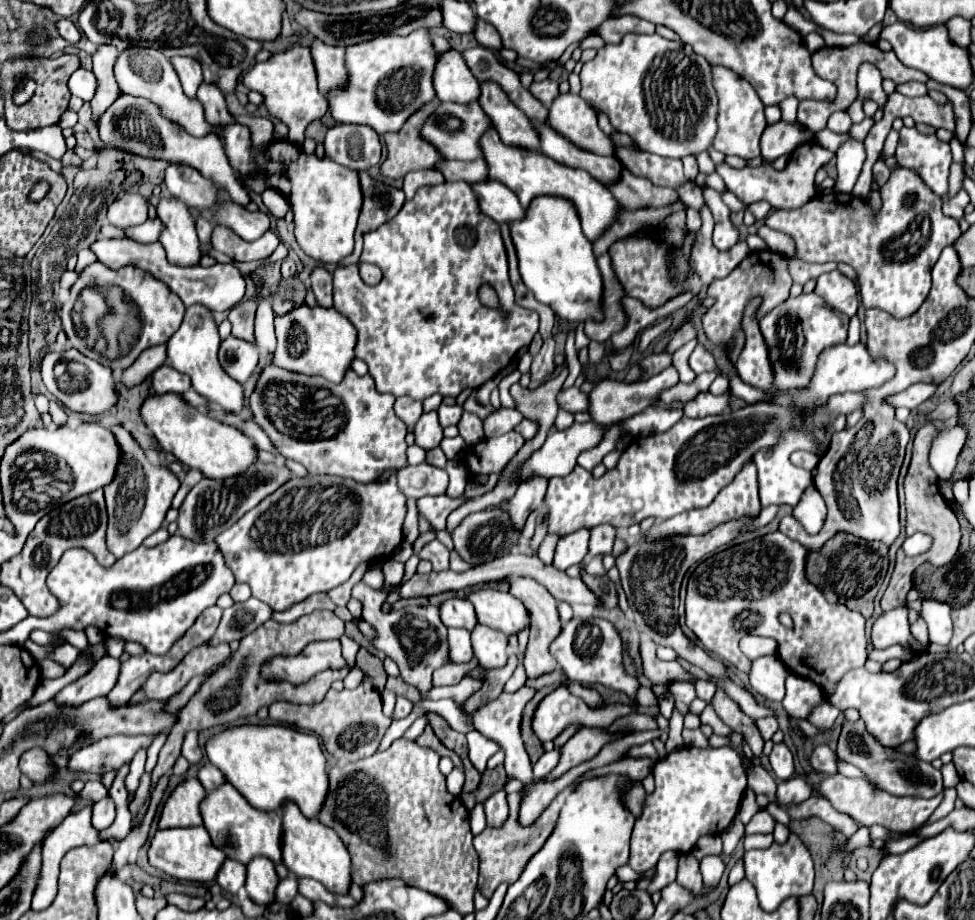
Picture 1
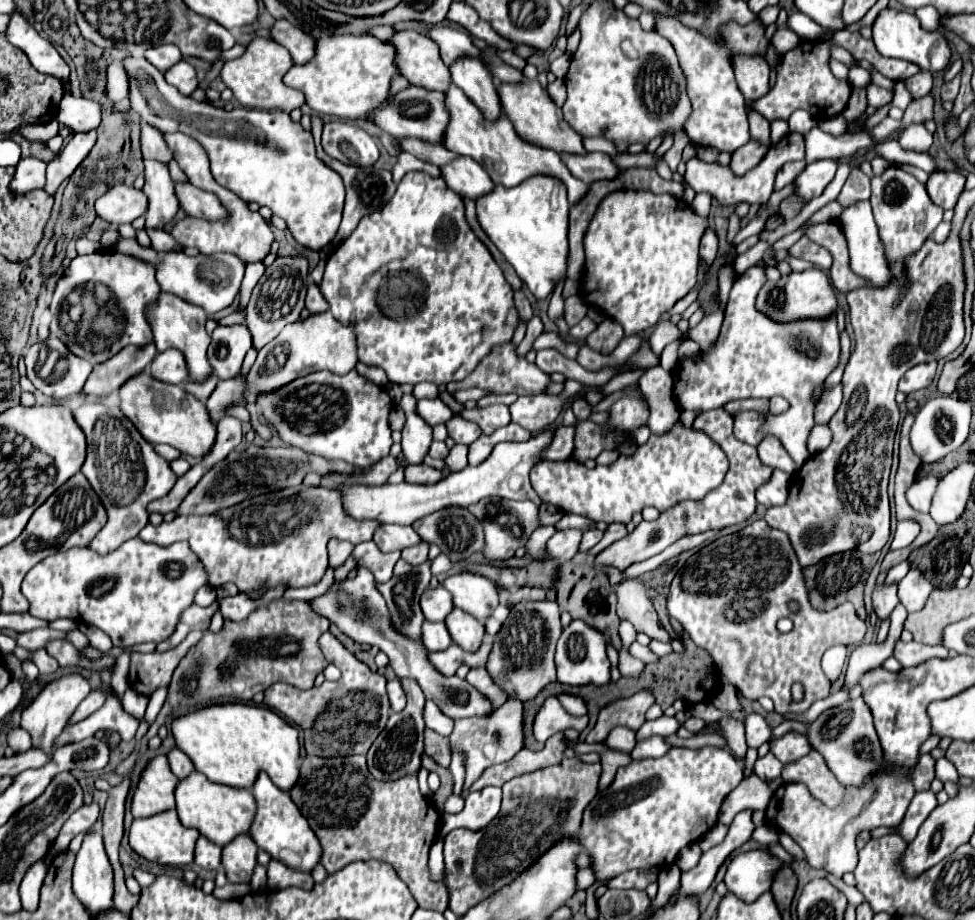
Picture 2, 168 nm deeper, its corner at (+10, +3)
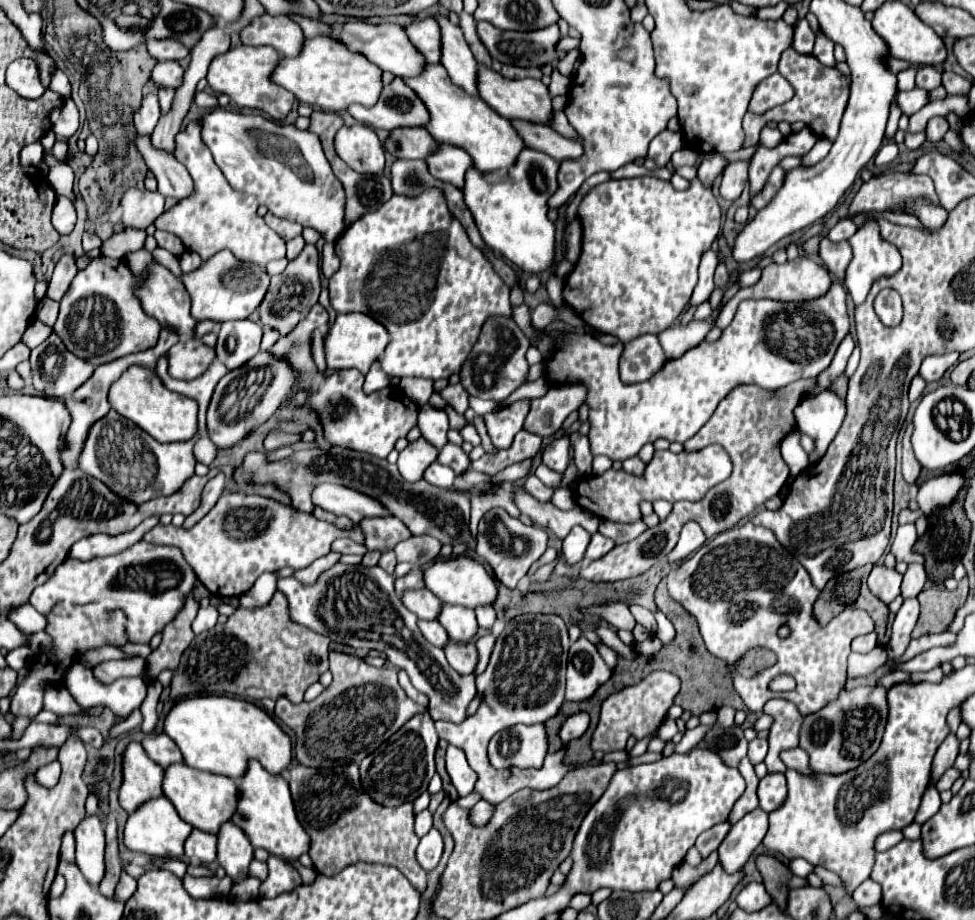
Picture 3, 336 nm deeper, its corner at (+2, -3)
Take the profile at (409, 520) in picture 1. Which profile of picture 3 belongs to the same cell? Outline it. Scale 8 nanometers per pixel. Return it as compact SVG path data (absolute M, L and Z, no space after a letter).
M419 437L417 441L409 443L401 453L399 453L399 461L397 461L397 467L399 467L399 473L405 481L409 483L415 483L423 477L425 469L437 459L437 449L425 441L423 437Z

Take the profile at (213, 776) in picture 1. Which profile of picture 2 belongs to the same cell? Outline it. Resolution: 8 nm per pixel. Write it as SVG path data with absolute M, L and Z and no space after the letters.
M177 747L167 753L167 759L169 759L169 767L171 767L173 775L177 775L177 779L185 779L191 771L195 771L189 757L185 753L181 753Z

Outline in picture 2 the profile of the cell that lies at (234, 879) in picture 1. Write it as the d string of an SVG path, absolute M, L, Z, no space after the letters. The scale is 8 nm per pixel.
M199 835L193 859L195 859L195 865L209 869L209 871L215 871L221 865L221 847L213 845L207 837Z

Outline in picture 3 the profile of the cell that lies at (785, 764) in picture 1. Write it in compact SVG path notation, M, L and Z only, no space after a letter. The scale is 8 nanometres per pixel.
M767 773L761 781L759 781L759 807L763 811L773 811L773 807L781 805L781 799L785 799L787 795L787 781L783 773Z

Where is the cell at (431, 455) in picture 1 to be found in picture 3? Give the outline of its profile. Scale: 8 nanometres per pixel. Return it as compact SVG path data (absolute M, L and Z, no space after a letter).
M447 443L447 445L439 451L437 461L439 461L441 465L451 467L457 475L461 475L461 473L469 467L469 457L463 453L461 447L457 447L457 445L453 445L453 443Z

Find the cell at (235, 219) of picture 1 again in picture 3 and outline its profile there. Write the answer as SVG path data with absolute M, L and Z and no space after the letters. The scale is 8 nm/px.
M139 135L135 145L137 145L139 153L143 155L147 167L155 175L155 179L159 183L157 191L163 197L173 197L175 201L181 201L181 199L187 199L193 195L193 191L195 191L193 179L189 177L185 167L173 155L165 155L165 151L153 149L149 137Z

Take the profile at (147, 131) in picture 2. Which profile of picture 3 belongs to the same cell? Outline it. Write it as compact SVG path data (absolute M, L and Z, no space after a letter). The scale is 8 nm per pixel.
M149 93L147 97L143 97L141 109L135 113L135 127L141 135L153 135L157 121L161 117L161 109L159 109L159 99L155 93Z

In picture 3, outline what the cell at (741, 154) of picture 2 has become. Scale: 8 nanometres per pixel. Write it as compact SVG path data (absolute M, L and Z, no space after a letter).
M733 161L725 167L721 177L721 195L725 199L739 199L749 179L749 161Z

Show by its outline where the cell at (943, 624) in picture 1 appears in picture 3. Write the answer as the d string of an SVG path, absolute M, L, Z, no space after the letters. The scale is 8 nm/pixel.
M911 563L909 569L907 569L907 573L903 575L903 585L901 585L901 595L903 595L903 599L917 597L917 595L925 589L925 583L927 583L925 567Z

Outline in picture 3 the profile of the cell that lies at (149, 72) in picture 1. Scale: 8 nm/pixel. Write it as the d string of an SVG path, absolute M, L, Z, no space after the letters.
M223 107L205 113L199 123L203 143L235 191L257 197L259 205L265 205L275 217L315 229L327 243L335 243L341 237L347 227L345 189L337 183L315 133L301 131L293 123L233 113Z

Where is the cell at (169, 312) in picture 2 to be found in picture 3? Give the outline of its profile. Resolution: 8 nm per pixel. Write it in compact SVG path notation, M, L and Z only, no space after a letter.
M141 249L141 251L135 251L135 253L129 253L125 257L129 261L129 267L135 271L135 273L143 273L145 269L149 269L149 277L145 279L145 283L137 289L137 297L141 299L143 303L143 309L147 315L151 315L153 319L157 319L163 327L171 329L173 333L177 333L179 337L189 337L193 339L195 337L195 327L197 327L197 319L191 317L189 309L191 309L191 303L189 303L189 293L185 291L185 287L181 287L181 281L169 271L165 269L163 265L155 263L151 253Z

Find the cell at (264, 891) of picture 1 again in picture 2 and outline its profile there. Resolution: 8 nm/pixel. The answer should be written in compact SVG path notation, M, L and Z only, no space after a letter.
M241 833L221 849L221 863L229 883L247 883L257 865L257 845L251 835Z

